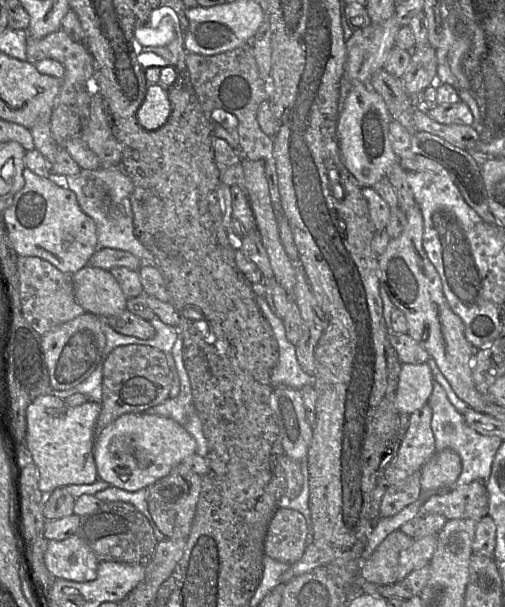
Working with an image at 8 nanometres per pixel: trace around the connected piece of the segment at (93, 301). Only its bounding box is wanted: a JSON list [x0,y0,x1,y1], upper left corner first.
[72,265,126,319]

